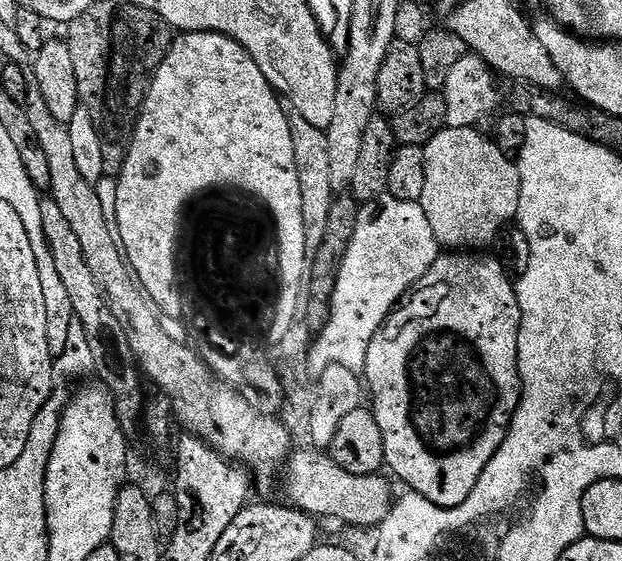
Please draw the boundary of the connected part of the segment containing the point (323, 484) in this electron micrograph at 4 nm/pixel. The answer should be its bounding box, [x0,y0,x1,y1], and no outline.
[283,448,393,527]

